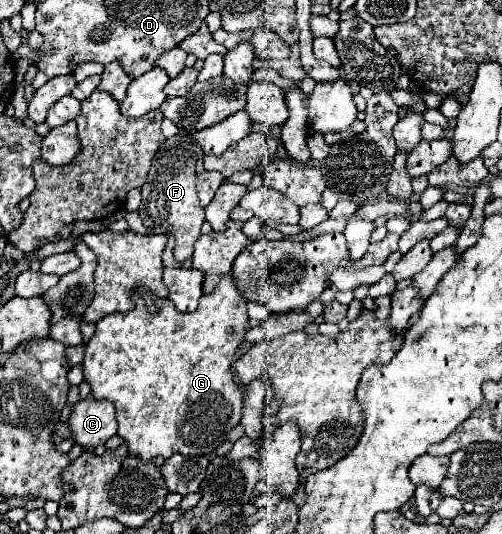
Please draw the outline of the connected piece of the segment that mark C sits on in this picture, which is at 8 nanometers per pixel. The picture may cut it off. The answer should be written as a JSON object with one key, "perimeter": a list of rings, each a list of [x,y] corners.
{"perimeter":[[[92,395],[78,401],[70,417],[70,429],[72,439],[84,449],[104,445],[118,431],[114,405],[110,401],[98,401]]]}

